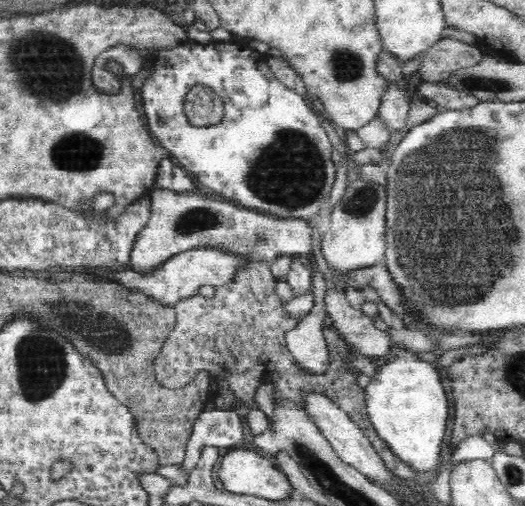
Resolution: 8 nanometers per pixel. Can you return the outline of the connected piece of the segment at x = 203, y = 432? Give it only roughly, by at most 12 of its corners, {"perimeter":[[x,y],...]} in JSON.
{"perimeter":[[203,411],[195,419],[183,472],[207,445],[232,449],[245,439],[235,411]]}

